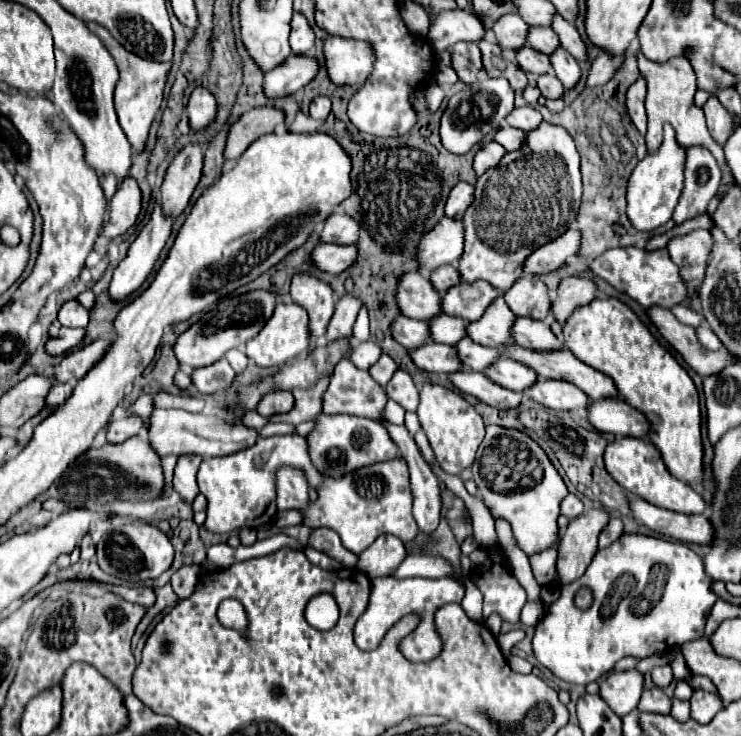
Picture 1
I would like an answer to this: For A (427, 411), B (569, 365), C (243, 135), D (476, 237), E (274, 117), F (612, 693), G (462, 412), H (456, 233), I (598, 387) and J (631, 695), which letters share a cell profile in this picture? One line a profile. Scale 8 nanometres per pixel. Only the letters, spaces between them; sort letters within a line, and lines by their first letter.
A G
B I
C E
D
F J
H

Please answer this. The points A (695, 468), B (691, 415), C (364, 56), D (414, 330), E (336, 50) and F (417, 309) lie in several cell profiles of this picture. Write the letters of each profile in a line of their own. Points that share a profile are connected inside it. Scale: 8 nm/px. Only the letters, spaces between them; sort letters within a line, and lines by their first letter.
A B
C E
D
F

